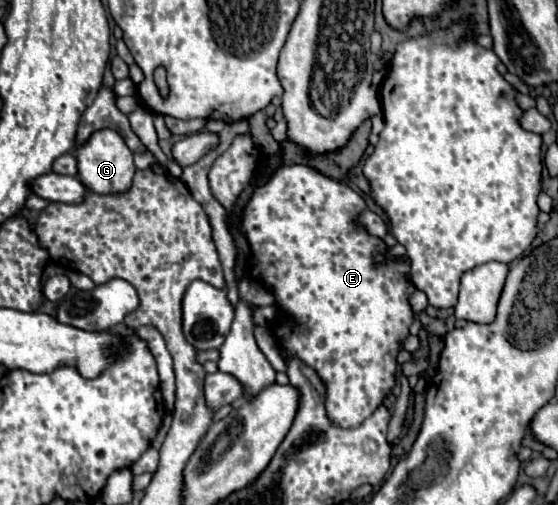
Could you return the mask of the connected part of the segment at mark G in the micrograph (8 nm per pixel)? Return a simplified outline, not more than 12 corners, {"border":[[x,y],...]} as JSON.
{"border":[[112,129],[78,147],[80,181],[90,191],[130,189],[132,151]]}

